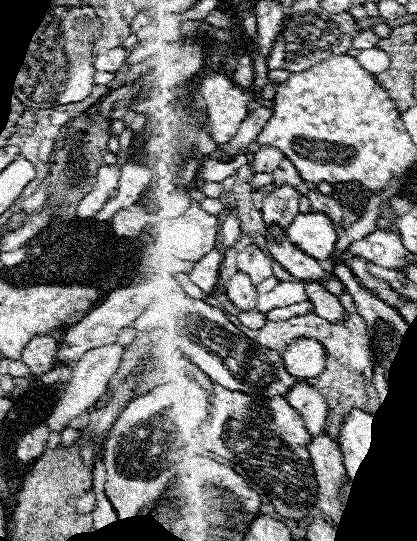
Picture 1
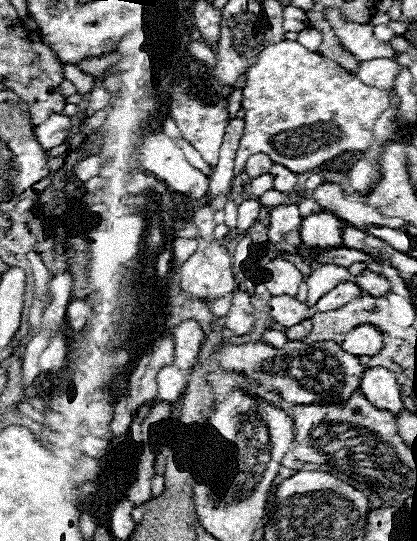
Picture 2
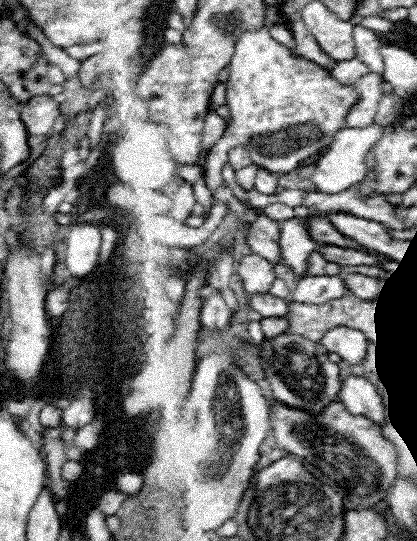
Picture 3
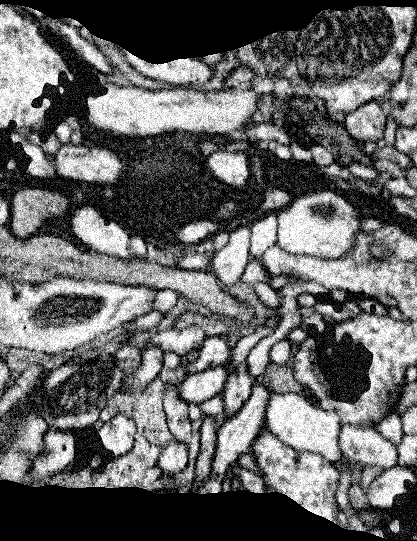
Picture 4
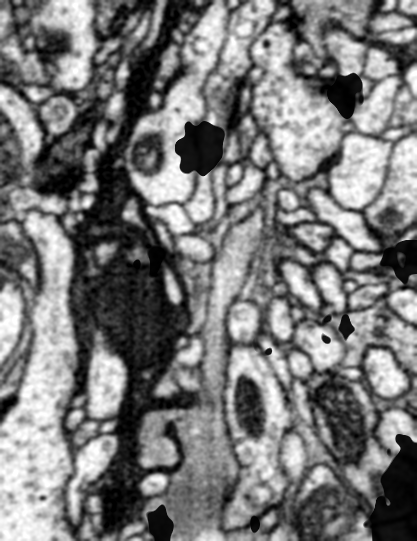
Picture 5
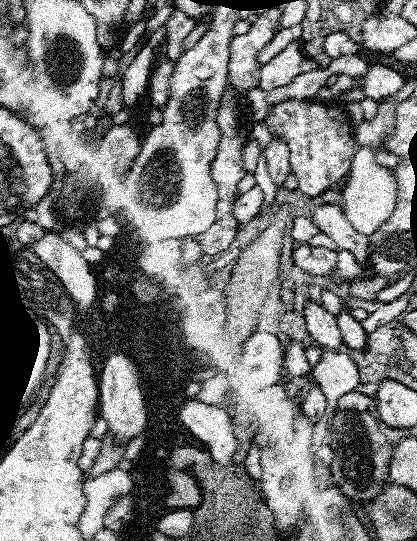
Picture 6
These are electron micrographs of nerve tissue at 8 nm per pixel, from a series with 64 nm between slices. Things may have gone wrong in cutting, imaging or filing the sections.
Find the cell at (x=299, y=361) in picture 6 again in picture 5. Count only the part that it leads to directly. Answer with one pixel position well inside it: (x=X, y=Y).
(x=280, y=326)

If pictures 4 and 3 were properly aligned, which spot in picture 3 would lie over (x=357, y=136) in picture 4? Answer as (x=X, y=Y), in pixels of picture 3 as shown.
(x=53, y=122)

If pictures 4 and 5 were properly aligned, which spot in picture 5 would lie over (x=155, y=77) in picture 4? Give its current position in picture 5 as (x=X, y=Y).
(x=16, y=328)

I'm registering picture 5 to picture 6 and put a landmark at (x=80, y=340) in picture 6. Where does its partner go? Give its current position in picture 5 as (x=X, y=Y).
(x=59, y=309)

